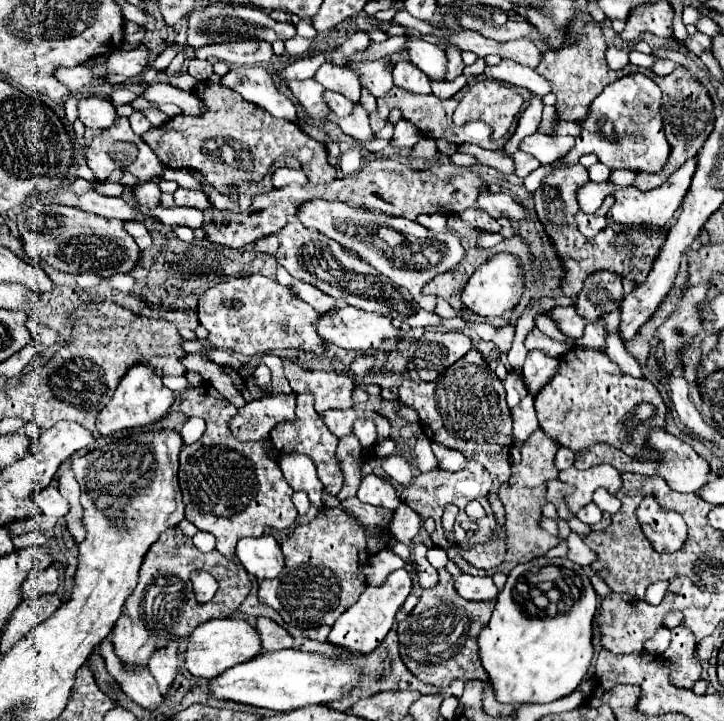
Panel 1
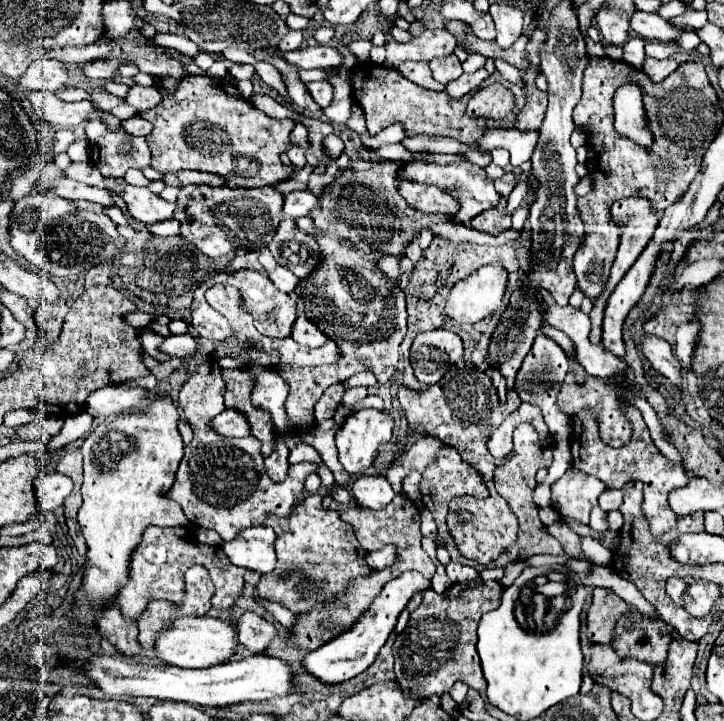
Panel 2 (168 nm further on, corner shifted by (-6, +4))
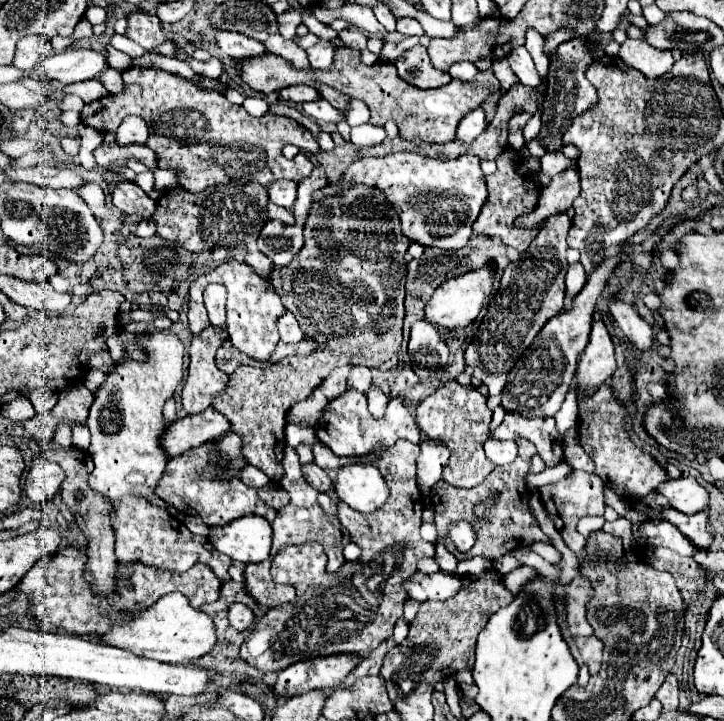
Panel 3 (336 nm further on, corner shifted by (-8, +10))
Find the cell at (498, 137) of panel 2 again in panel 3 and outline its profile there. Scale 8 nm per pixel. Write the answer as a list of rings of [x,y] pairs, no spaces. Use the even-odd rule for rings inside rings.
[[[474,109],[472,113],[468,113],[460,125],[458,125],[458,131],[456,131],[456,139],[464,141],[464,143],[472,143],[478,135],[482,135],[488,127],[488,121],[486,121],[486,113],[484,109]]]

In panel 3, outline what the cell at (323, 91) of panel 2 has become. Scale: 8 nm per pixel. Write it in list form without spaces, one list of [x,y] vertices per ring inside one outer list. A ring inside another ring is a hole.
[[[290,85],[288,89],[280,89],[280,95],[292,103],[304,103],[304,101],[320,99],[320,93],[310,85]]]

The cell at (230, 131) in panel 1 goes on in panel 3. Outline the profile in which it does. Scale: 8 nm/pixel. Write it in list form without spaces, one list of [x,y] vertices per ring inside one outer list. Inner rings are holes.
[[[128,69],[122,73],[122,77],[126,83],[126,91],[108,95],[94,103],[88,103],[82,111],[82,121],[98,131],[108,133],[108,131],[116,131],[120,127],[120,123],[124,121],[124,117],[128,117],[128,115],[144,117],[148,123],[148,129],[150,129],[150,137],[148,137],[146,145],[150,149],[154,149],[154,153],[158,157],[158,165],[162,169],[170,169],[170,167],[180,169],[182,171],[180,185],[192,193],[200,193],[208,187],[216,187],[216,185],[228,185],[228,183],[246,185],[252,181],[258,181],[268,187],[272,181],[286,179],[286,157],[282,155],[282,147],[286,145],[284,139],[292,141],[291,139],[296,137],[299,144],[303,144],[304,149],[311,154],[316,154],[321,150],[310,131],[294,119],[280,117],[280,115],[252,117],[252,115],[248,115],[248,111],[244,107],[230,103],[220,91],[204,89],[180,75],[174,75],[174,73],[168,73],[162,69]]]

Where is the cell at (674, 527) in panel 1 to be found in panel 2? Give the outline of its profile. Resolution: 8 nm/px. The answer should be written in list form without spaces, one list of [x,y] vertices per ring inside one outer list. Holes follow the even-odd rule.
[[[622,401],[620,411],[626,415],[626,419],[632,427],[632,439],[622,447],[608,447],[600,439],[598,419],[590,409],[584,409],[580,415],[572,417],[574,427],[578,427],[578,421],[580,421],[580,427],[582,427],[578,437],[574,437],[574,439],[570,437],[572,463],[574,463],[576,469],[590,473],[590,475],[598,477],[600,481],[604,481],[608,489],[622,489],[624,483],[628,483],[628,481],[642,481],[644,483],[644,505],[642,505],[644,516],[648,521],[652,535],[662,535],[662,533],[666,533],[668,529],[677,525],[678,516],[668,509],[666,499],[668,499],[668,493],[672,489],[684,487],[684,483],[688,483],[686,471],[684,471],[682,465],[674,465],[664,455],[658,453],[654,441],[650,439],[650,431],[646,427],[644,419],[642,419],[642,413],[634,405]]]

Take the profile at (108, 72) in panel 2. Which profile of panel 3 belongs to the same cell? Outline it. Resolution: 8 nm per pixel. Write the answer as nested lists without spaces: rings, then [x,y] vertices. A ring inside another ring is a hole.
[[[66,49],[40,63],[36,73],[40,77],[46,75],[50,81],[60,81],[68,85],[94,79],[104,69],[108,69],[108,61],[102,53],[92,49]]]

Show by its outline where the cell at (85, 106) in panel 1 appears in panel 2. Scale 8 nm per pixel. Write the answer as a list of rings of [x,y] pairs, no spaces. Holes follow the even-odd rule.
[[[28,91],[26,99],[32,103],[34,113],[44,119],[54,129],[72,129],[78,123],[86,121],[86,115],[92,113],[92,105],[88,101],[80,103],[64,103],[50,91]]]

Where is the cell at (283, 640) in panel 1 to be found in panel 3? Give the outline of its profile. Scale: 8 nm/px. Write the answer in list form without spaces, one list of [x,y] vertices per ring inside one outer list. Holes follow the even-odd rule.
[[[234,603],[228,611],[228,619],[230,619],[230,625],[238,631],[250,631],[254,625],[256,625],[256,617],[254,613],[242,605],[242,603]]]

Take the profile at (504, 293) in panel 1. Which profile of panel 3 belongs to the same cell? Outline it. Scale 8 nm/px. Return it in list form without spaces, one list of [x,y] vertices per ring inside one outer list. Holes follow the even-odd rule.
[[[482,267],[482,269],[474,269],[468,271],[460,277],[452,277],[448,281],[444,281],[432,295],[430,303],[426,305],[426,319],[436,325],[436,327],[444,327],[444,329],[456,329],[456,327],[466,327],[470,325],[482,311],[484,303],[490,299],[494,289],[494,269],[490,267]]]

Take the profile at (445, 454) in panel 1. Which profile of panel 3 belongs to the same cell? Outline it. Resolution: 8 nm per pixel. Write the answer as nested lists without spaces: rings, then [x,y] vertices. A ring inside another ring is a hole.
[[[400,439],[376,463],[390,487],[390,497],[382,509],[359,513],[346,503],[338,502],[337,517],[348,529],[352,541],[362,547],[362,563],[346,563],[330,575],[332,579],[302,579],[302,561],[288,563],[288,547],[280,549],[272,559],[272,569],[284,573],[276,577],[280,583],[290,581],[296,587],[296,599],[268,609],[242,643],[242,659],[270,673],[310,657],[334,653],[360,653],[366,657],[392,635],[394,623],[402,617],[402,605],[406,601],[402,583],[416,571],[416,563],[424,557],[432,557],[436,549],[436,545],[420,537],[422,503],[416,485],[418,455],[420,445]]]

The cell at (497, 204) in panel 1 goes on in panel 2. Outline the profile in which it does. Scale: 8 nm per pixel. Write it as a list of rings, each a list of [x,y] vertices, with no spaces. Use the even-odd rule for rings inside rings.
[[[408,161],[408,163],[404,163],[398,169],[396,177],[398,179],[416,181],[416,183],[426,183],[426,185],[436,185],[442,191],[450,193],[460,203],[458,213],[452,215],[452,221],[454,223],[468,225],[478,213],[482,213],[482,211],[486,211],[490,207],[496,207],[498,205],[498,199],[500,199],[500,195],[494,191],[494,183],[486,175],[486,171],[482,167],[478,167],[478,165],[468,163],[468,161],[448,163],[448,165],[438,165],[438,163],[432,163],[432,161]]]

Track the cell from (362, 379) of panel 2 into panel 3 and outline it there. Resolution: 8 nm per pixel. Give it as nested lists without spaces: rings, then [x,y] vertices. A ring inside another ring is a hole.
[[[351,365],[338,367],[332,371],[332,375],[324,381],[324,385],[320,385],[322,393],[328,397],[328,399],[334,399],[334,397],[340,396],[347,390],[348,375],[350,375]]]

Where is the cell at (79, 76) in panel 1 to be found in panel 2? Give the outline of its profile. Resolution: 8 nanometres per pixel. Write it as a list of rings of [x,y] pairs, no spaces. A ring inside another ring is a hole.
[[[42,59],[34,61],[26,69],[24,77],[18,79],[18,85],[22,85],[24,89],[48,89],[56,93],[58,89],[62,89],[66,81],[68,81],[68,69],[64,67],[62,61]]]

